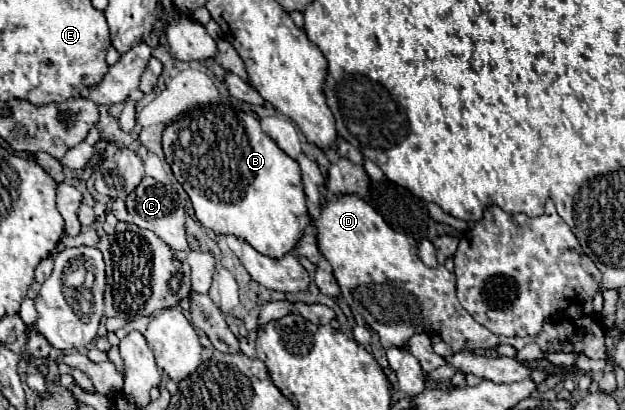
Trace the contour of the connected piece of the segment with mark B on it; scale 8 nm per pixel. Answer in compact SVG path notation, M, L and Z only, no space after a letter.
M223 104L193 108L165 128L163 150L205 228L243 238L271 258L283 258L297 246L311 222L301 170L261 130L255 116Z

